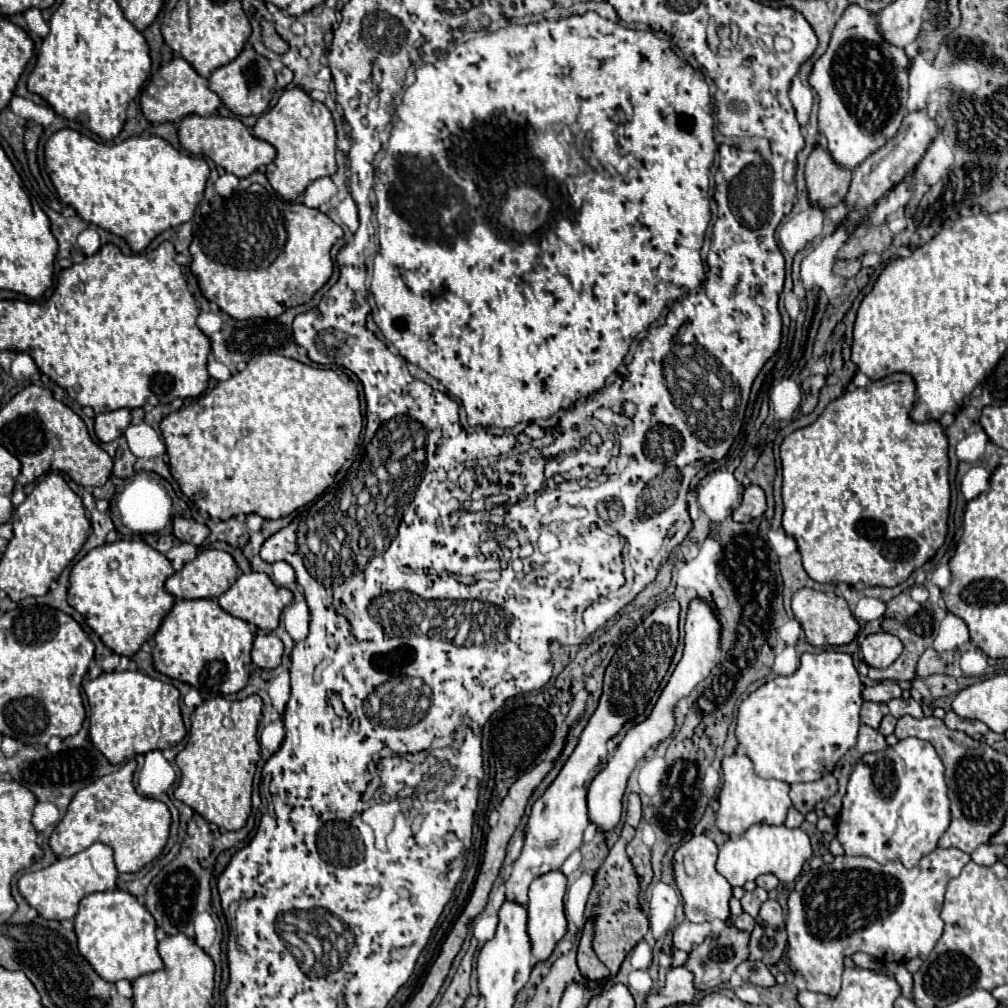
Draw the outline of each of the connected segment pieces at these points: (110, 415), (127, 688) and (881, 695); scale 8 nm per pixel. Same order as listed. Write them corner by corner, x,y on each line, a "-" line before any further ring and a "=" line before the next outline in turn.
127,408
103,412
95,416
95,434
101,442
113,442
119,436
123,436
129,424
131,424
131,412
=
137,670
103,672
101,676
85,684
85,694
91,708
91,728
89,728
91,742
93,746
97,746
97,750
101,750
101,754
111,764
121,764
133,758
135,754
171,748
179,744
187,734
183,718
181,718
181,710
179,710
179,690
173,684
149,678
147,674
141,674
=
879,682
871,688
865,688
863,690
863,698
865,700
871,700
871,702
877,702
877,704
885,704
893,698
899,698
901,696
901,686
897,682

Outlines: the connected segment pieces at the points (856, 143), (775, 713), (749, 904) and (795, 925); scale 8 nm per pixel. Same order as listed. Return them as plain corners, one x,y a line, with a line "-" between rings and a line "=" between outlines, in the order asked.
849,6
849,10
845,10
833,30
827,52
815,62
809,76
809,84
819,96
819,132
827,140
827,152
839,166
853,170
897,134
901,120
907,114
909,76
905,74
905,62
909,62
905,50
893,50
893,46
881,42
877,18
871,12
861,10
859,6
=
823,650
817,654
805,652
795,674
777,676
765,682
739,704
735,730
739,746
743,746
761,778
775,778
787,784
819,780
825,774
831,774
837,760
857,744
857,732
861,726
859,710
863,704
861,690
863,684
849,654
835,650
=
757,888
753,892
747,892
743,898
741,898
741,906
747,914
751,914
753,918
759,914
759,908
761,904
767,900
767,892
763,888
=
935,848
911,870
903,868
901,862
879,864
867,856
835,856
831,864
823,864
819,870
805,872
797,880
787,902
787,956
791,968
803,974
807,980
807,990
833,996
841,988
841,974
845,968
843,958
855,952
885,956
887,962
901,964
913,958
925,960
943,934
943,920
939,914
947,882
959,876
969,860
971,856
957,848

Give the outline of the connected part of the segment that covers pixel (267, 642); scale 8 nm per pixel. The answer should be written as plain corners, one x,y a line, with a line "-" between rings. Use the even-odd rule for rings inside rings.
257,634
251,658
259,668
277,668
283,656
283,642
273,634

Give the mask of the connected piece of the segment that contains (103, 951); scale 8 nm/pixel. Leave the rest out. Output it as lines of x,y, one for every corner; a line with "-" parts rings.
107,890
85,896
79,902
79,912
75,916
79,950
93,970
97,970
97,974
107,982
117,982
121,978
133,982
141,974
163,968
163,960
157,952
155,928
157,924
151,912
125,890

